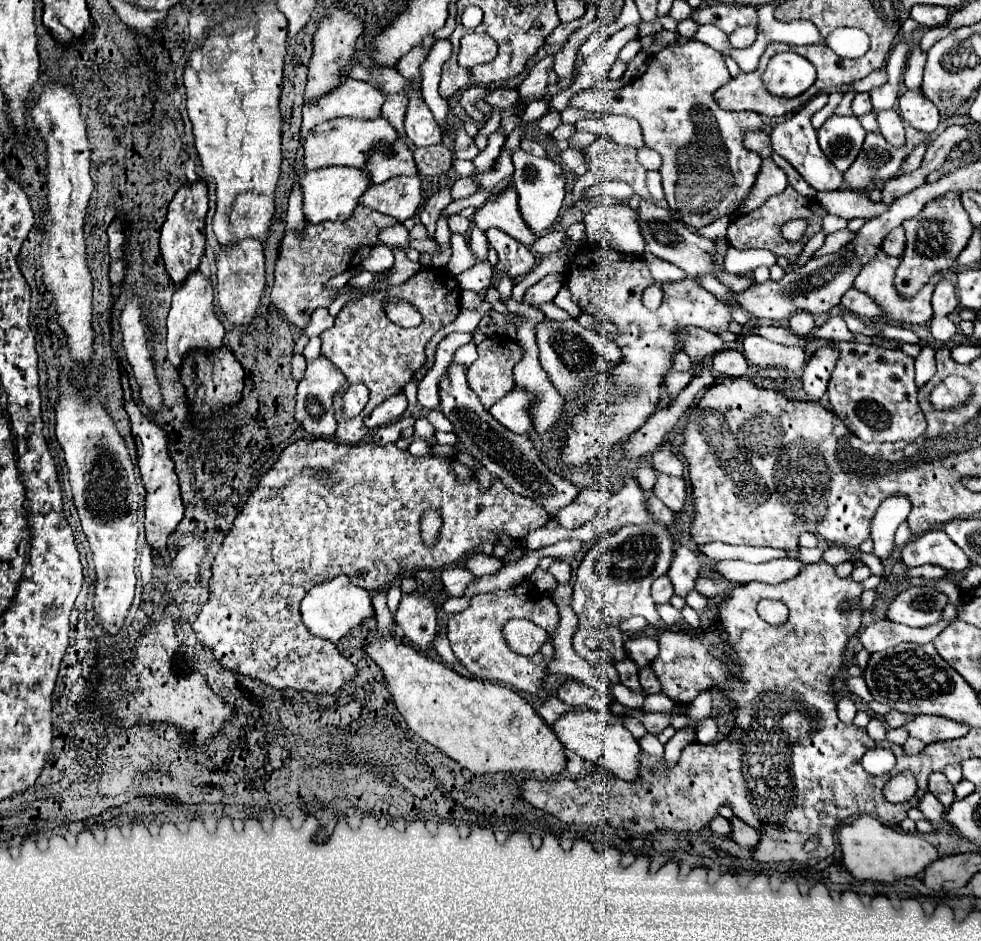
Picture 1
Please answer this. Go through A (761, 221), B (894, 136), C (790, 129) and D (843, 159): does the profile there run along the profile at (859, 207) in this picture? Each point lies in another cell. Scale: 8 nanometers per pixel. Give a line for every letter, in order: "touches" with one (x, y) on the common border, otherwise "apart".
A: touches (821, 206)
B: apart
C: touches (829, 190)
D: apart

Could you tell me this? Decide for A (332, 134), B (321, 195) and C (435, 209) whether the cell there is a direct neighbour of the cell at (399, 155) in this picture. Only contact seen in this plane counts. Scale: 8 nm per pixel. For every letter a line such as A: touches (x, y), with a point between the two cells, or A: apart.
A: touches (375, 146)
B: touches (369, 175)
C: apart

